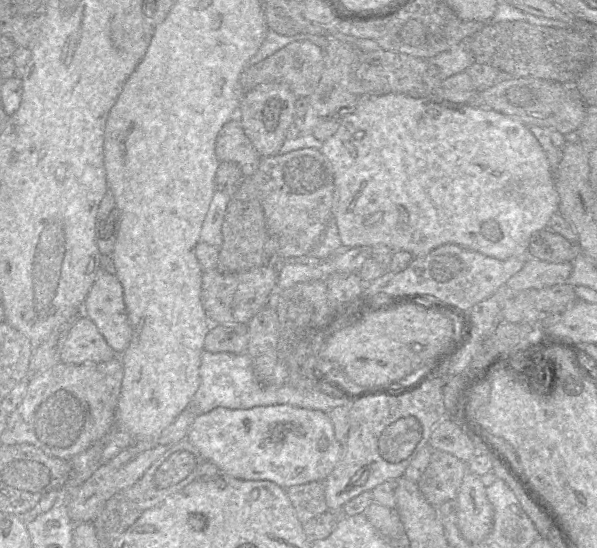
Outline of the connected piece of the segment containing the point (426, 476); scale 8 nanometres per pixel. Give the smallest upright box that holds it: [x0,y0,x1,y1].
[418,450,467,507]

